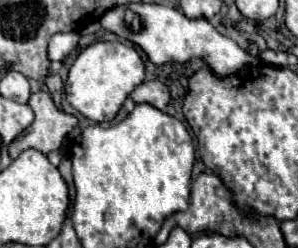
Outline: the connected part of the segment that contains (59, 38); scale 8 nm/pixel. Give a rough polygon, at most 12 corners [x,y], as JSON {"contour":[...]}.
{"contour":[[57,33],[49,41],[49,61],[63,61],[79,33]]}

